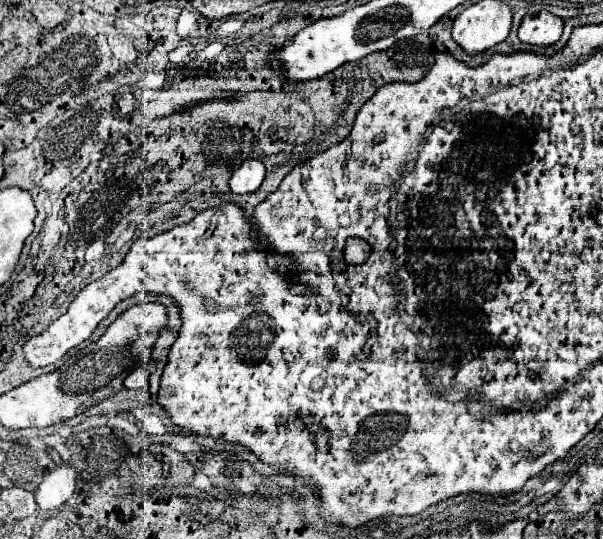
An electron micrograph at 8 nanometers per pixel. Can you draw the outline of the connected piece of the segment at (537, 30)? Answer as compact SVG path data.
M551 12L525 14L519 26L519 40L533 46L553 46L563 34L563 20Z

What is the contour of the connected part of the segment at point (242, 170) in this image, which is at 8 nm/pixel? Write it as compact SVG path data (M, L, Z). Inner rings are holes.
M251 158L251 160L245 160L233 172L233 176L229 180L229 188L235 194L251 194L261 186L263 178L265 178L263 162L259 158Z

